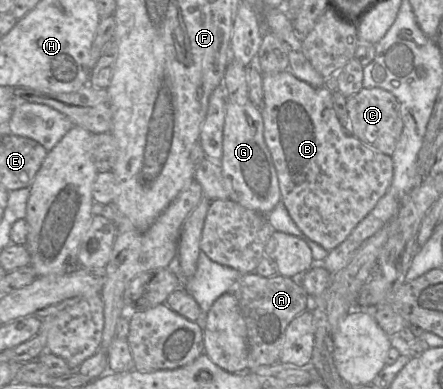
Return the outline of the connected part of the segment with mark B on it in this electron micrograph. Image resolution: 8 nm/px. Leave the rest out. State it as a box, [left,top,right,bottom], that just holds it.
[263,71,393,251]

